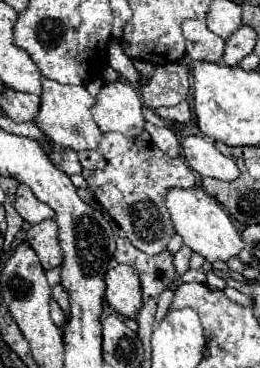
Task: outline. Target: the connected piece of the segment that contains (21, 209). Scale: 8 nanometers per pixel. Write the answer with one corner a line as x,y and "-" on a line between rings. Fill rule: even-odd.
20,183
18,189
16,189
16,211
22,215
24,221
28,223
38,223
38,221
44,221
44,219
54,219
56,213
42,201
38,201
34,197
34,193
30,191
28,185

